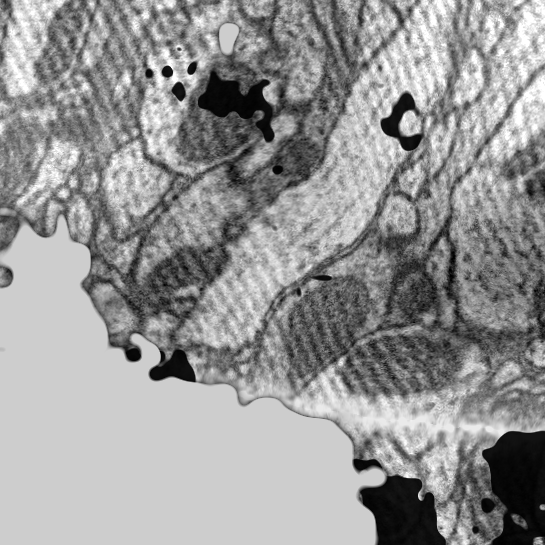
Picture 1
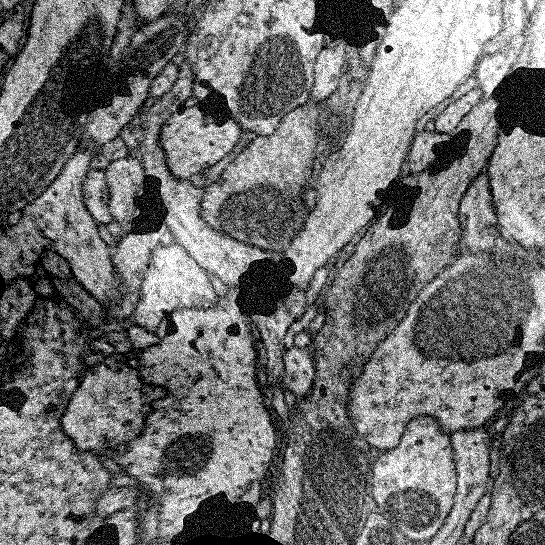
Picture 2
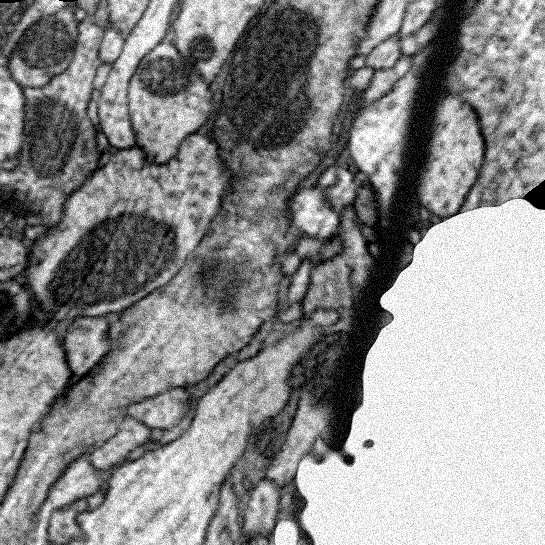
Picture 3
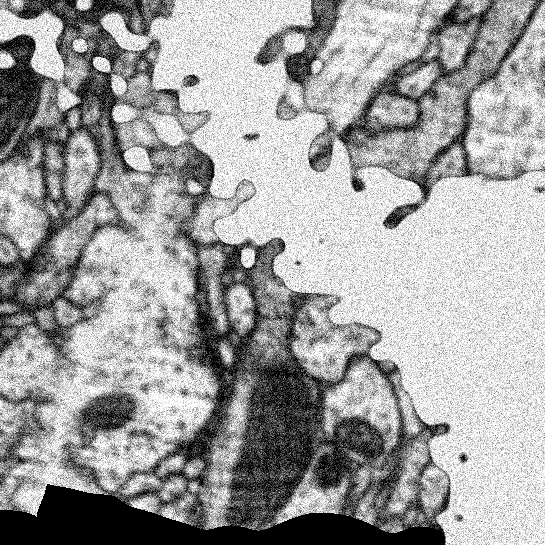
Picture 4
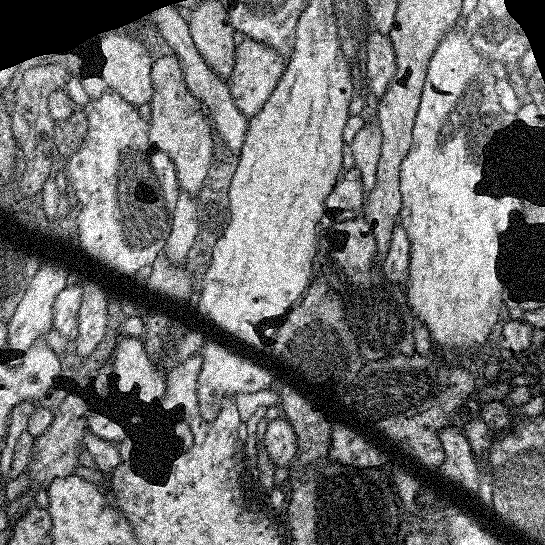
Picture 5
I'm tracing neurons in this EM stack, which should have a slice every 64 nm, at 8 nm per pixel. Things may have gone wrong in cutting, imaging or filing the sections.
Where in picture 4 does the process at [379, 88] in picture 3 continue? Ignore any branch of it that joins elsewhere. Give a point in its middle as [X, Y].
[173, 466]

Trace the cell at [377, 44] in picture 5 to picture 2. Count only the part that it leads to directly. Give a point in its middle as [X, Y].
[514, 13]

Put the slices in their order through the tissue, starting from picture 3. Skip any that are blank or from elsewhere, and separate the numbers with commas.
3, 2, 4, 1, 5

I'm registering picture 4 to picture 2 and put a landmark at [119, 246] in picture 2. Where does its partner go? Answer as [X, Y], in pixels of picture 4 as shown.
[67, 227]

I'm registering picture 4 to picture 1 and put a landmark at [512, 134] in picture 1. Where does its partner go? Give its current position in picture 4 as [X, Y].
[536, 40]

